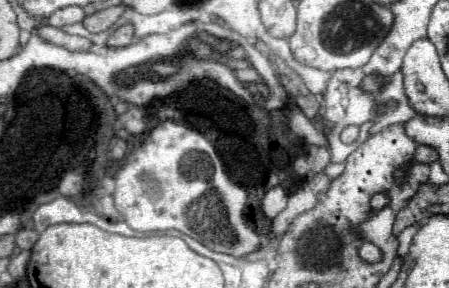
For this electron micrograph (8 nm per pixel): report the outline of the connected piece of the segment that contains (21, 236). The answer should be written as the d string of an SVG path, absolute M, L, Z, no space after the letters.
M22 229L16 233L16 243L20 245L20 249L32 249L36 239L38 239L38 231L34 229Z

